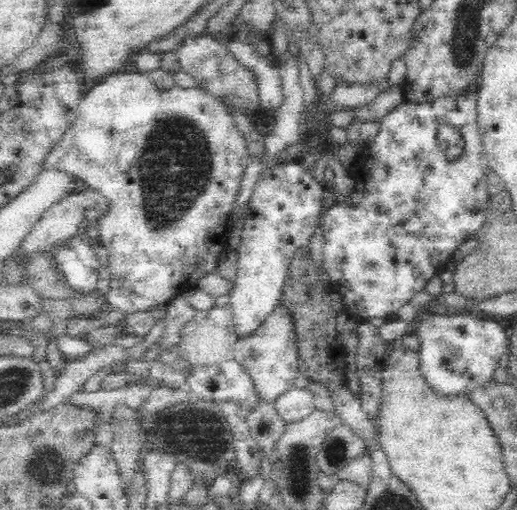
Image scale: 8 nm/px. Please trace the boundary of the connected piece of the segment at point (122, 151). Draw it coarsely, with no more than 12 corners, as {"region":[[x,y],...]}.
{"region":[[104,74],[45,168],[108,201],[109,308],[228,246],[249,159],[200,86]]}

